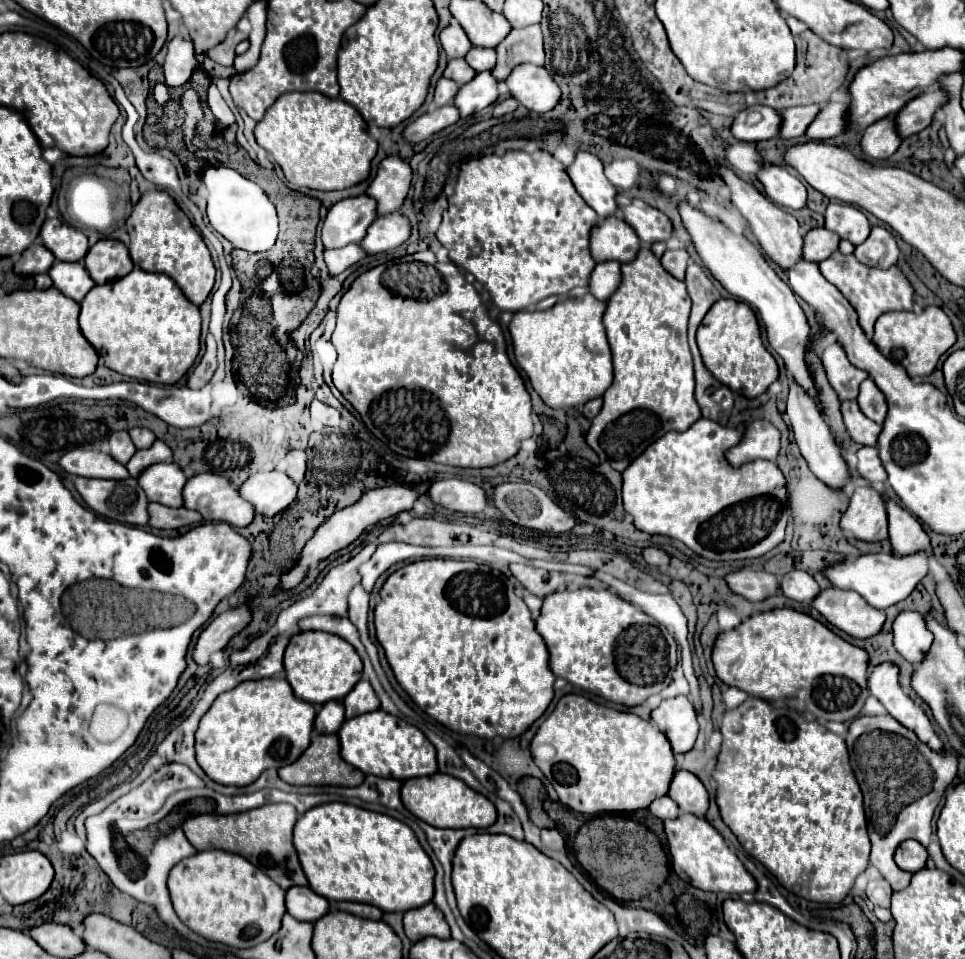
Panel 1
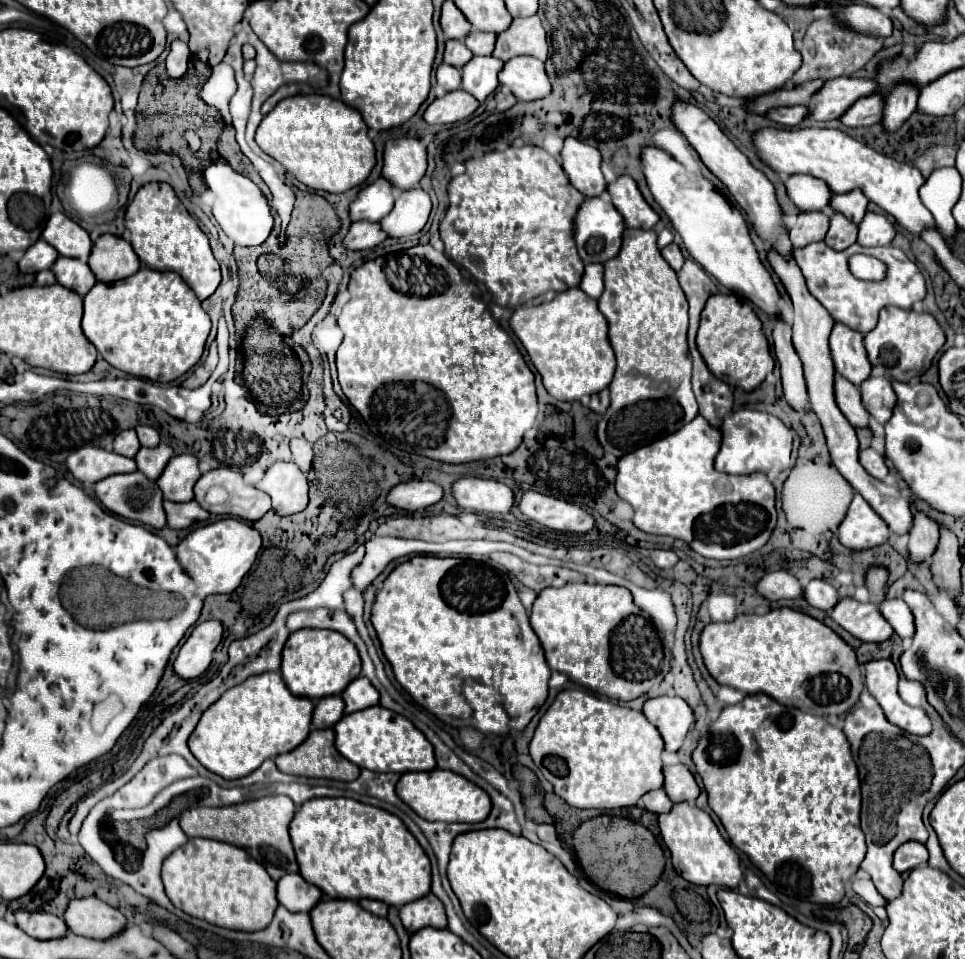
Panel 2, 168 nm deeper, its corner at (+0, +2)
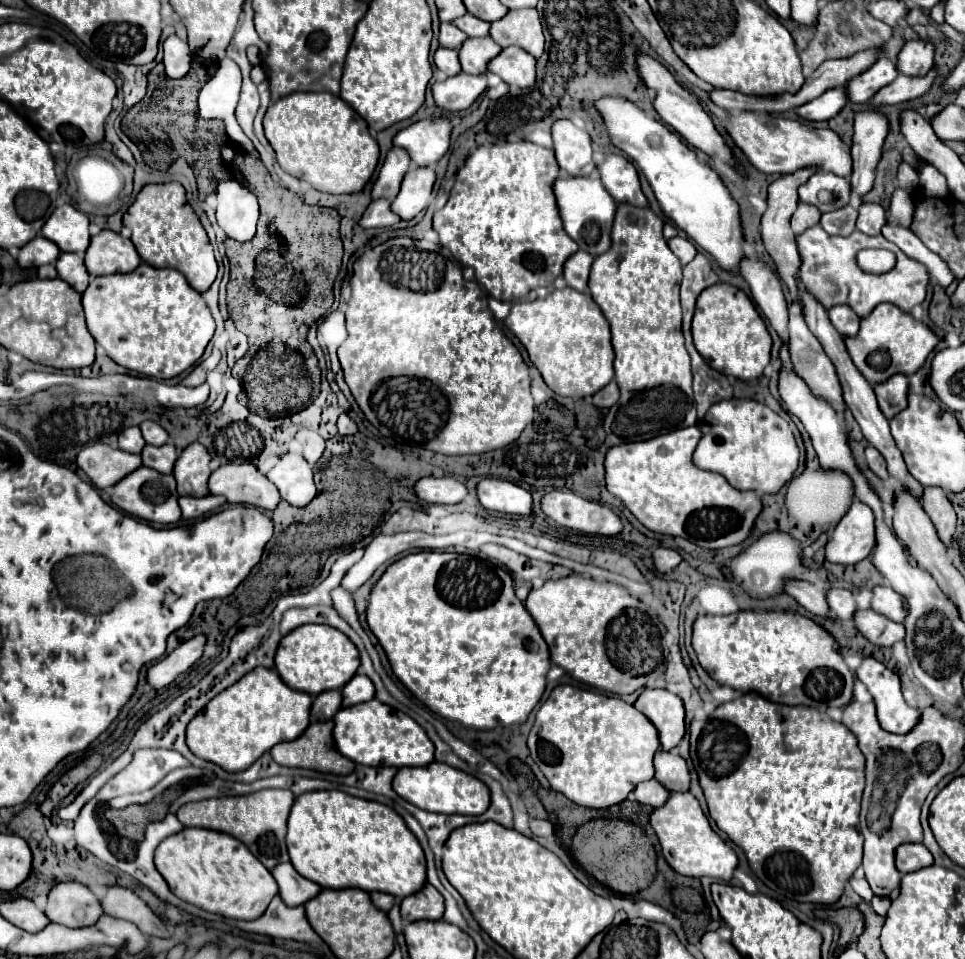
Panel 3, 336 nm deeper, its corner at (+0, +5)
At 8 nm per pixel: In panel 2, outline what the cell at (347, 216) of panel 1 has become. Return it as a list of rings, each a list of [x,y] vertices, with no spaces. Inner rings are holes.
[[[385,178],[375,180],[373,184],[365,186],[357,198],[349,204],[349,220],[351,222],[379,222],[395,204],[393,188]]]

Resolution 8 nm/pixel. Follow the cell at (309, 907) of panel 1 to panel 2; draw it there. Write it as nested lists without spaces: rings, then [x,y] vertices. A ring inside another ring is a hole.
[[[301,874],[283,876],[277,882],[277,900],[289,912],[309,912],[319,904],[321,898],[323,892],[315,884],[309,884]]]

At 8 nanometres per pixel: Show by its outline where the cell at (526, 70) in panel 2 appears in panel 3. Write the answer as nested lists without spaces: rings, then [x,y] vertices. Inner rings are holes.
[[[507,47],[487,63],[487,71],[499,75],[509,85],[525,89],[535,83],[535,57],[521,47]]]

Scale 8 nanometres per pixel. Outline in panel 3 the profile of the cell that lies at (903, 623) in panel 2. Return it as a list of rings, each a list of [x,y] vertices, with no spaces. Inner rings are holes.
[[[879,585],[879,587],[873,589],[871,609],[885,615],[885,617],[889,617],[891,621],[903,621],[905,613],[907,613],[905,599],[887,585]]]

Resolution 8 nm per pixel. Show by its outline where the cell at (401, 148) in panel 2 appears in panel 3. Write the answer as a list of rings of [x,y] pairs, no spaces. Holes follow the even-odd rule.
[[[447,117],[421,119],[399,131],[393,145],[409,149],[413,165],[433,165],[447,153],[451,129],[453,125]]]

